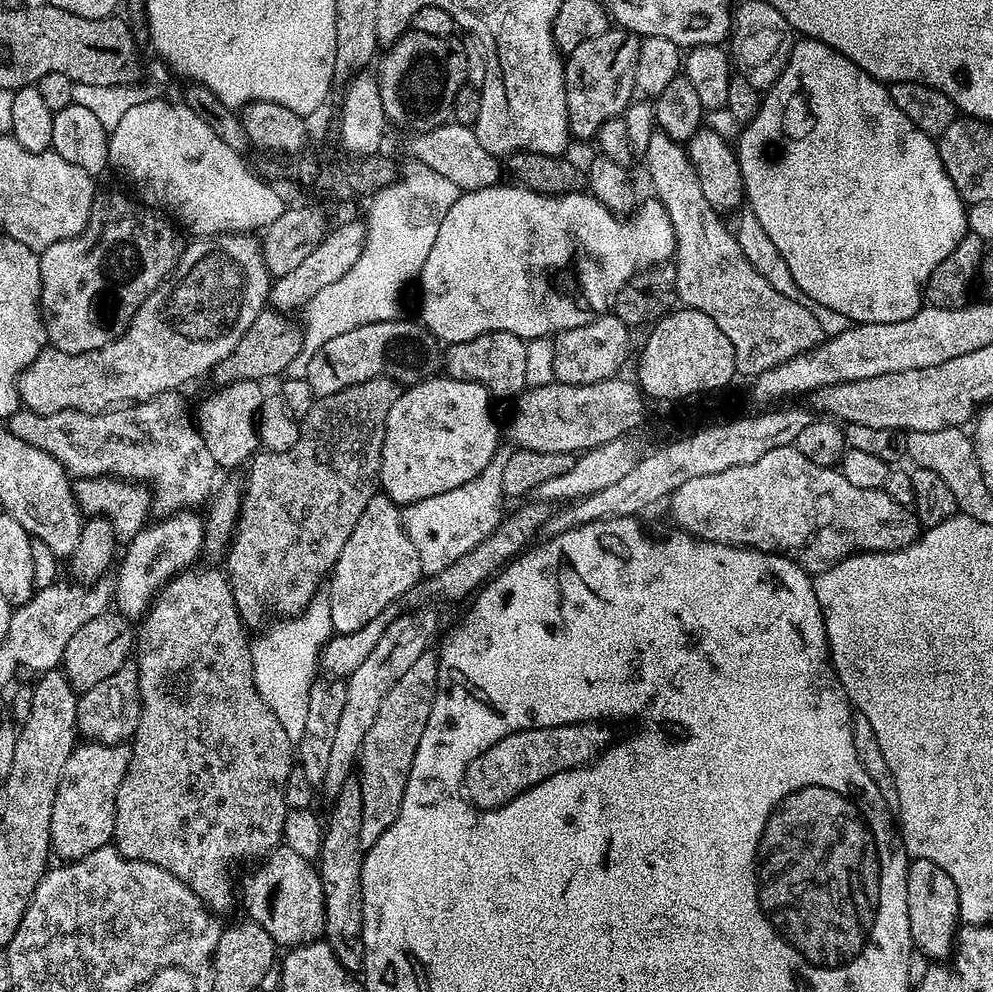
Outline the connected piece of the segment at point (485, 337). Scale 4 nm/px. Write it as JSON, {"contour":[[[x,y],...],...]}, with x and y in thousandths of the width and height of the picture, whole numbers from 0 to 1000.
{"contour":[[[486,335],[481,341],[464,347],[452,347],[445,359],[445,371],[458,383],[481,385],[496,400],[519,401],[530,391],[531,346],[513,335]]]}

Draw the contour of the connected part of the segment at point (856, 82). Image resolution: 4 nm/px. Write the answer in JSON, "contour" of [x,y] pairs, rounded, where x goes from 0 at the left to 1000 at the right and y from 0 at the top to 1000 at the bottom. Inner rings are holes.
{"contour":[[[813,38],[803,39],[799,43],[798,53],[788,71],[788,75],[783,75],[783,79],[776,89],[768,94],[763,115],[759,115],[759,119],[752,122],[748,129],[749,134],[745,137],[745,145],[742,144],[740,150],[741,157],[745,160],[751,206],[758,210],[760,219],[763,220],[768,231],[771,232],[776,243],[783,250],[784,255],[791,260],[792,266],[796,270],[796,275],[798,275],[800,283],[804,286],[804,292],[808,292],[820,305],[826,305],[828,308],[834,308],[837,313],[844,314],[845,317],[850,317],[858,327],[891,327],[892,325],[908,325],[912,321],[920,321],[920,317],[925,315],[928,309],[931,286],[937,280],[937,276],[941,276],[941,268],[945,268],[945,264],[949,264],[949,260],[953,260],[953,256],[957,256],[961,252],[961,248],[965,248],[965,244],[975,234],[973,207],[968,202],[961,183],[957,183],[957,179],[949,167],[949,159],[947,158],[944,142],[940,138],[933,136],[924,127],[920,127],[920,123],[916,123],[916,119],[912,119],[912,115],[908,115],[908,111],[904,111],[904,107],[900,107],[897,92],[887,82],[881,81],[876,75],[872,75],[872,71],[868,71],[863,65],[856,63],[856,58],[844,54],[844,50],[840,50],[823,40]]]}

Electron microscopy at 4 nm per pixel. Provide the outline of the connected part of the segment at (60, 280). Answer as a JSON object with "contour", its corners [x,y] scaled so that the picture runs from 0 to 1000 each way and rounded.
{"contour":[[[98,193],[91,220],[84,232],[75,240],[54,244],[54,248],[39,255],[40,313],[44,338],[51,350],[66,357],[99,353],[118,343],[133,326],[133,319],[141,311],[143,304],[147,304],[159,287],[177,273],[177,265],[186,252],[187,242],[164,222],[164,217],[130,198],[124,198],[121,194]]]}

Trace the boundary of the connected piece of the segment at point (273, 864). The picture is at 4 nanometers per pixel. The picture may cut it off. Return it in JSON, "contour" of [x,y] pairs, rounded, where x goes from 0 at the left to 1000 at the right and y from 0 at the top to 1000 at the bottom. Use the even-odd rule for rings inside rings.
{"contour":[[[280,853],[255,875],[258,876],[246,887],[249,926],[264,933],[279,954],[290,958],[321,949],[326,943],[326,902],[319,872],[311,864]]]}

